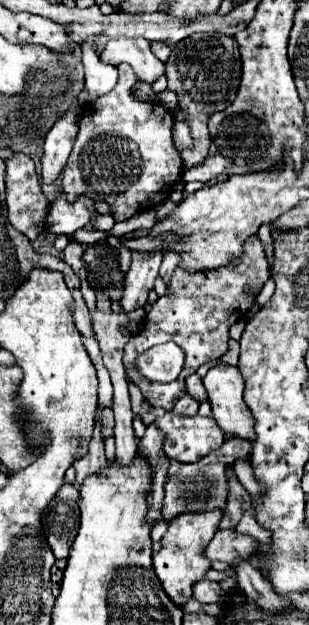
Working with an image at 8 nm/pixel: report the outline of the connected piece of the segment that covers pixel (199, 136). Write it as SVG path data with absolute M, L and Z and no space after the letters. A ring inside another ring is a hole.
M204 33L204 63L200 65L190 65L180 59L180 49L174 47L170 59L166 61L166 77L168 77L168 89L178 95L178 107L186 115L186 125L190 127L194 147L182 151L182 161L184 167L192 167L204 161L206 151L210 147L210 135L206 121L212 113L226 109L238 91L240 85L240 75L242 75L242 61L240 61L240 49L234 37L228 35L218 35L218 33Z

